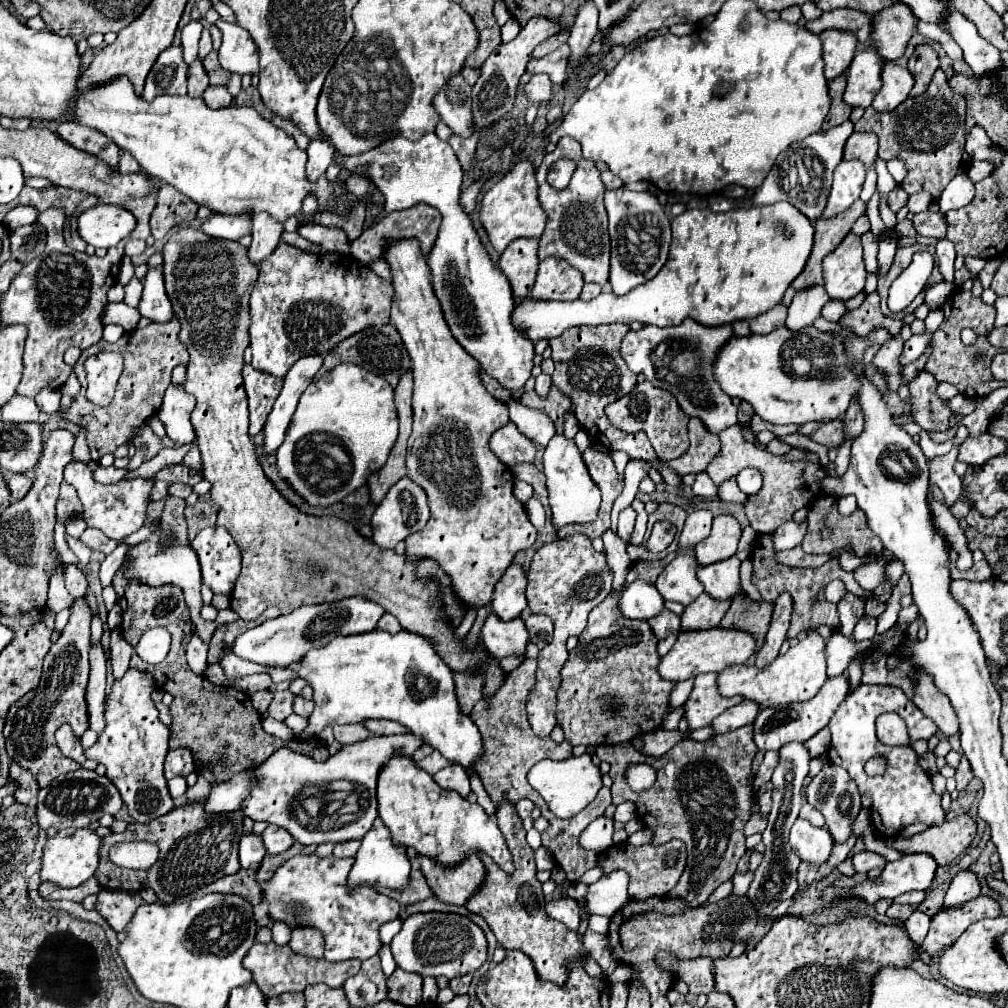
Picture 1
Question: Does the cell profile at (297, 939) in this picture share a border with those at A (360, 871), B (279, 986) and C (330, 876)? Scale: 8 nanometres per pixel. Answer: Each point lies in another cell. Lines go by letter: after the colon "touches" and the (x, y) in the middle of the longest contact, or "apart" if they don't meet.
A: apart
B: touches (303, 953)
C: touches (316, 929)

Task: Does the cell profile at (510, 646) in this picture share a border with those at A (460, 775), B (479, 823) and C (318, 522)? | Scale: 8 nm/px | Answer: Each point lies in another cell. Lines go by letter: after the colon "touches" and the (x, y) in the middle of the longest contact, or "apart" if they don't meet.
A: apart
B: apart
C: touches (489, 651)

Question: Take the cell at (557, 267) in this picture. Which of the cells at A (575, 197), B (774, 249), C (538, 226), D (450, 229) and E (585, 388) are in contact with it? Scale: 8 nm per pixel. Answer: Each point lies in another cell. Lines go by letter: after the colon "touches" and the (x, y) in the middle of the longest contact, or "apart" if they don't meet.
A: touches (568, 263)
B: touches (554, 300)
C: apart
D: apart
E: apart

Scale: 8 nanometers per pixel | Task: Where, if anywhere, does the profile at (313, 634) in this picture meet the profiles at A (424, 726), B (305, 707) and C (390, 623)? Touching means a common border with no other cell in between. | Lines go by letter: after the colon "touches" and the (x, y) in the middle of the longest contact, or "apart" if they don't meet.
A: touches (331, 641)
B: apart
C: touches (378, 620)

